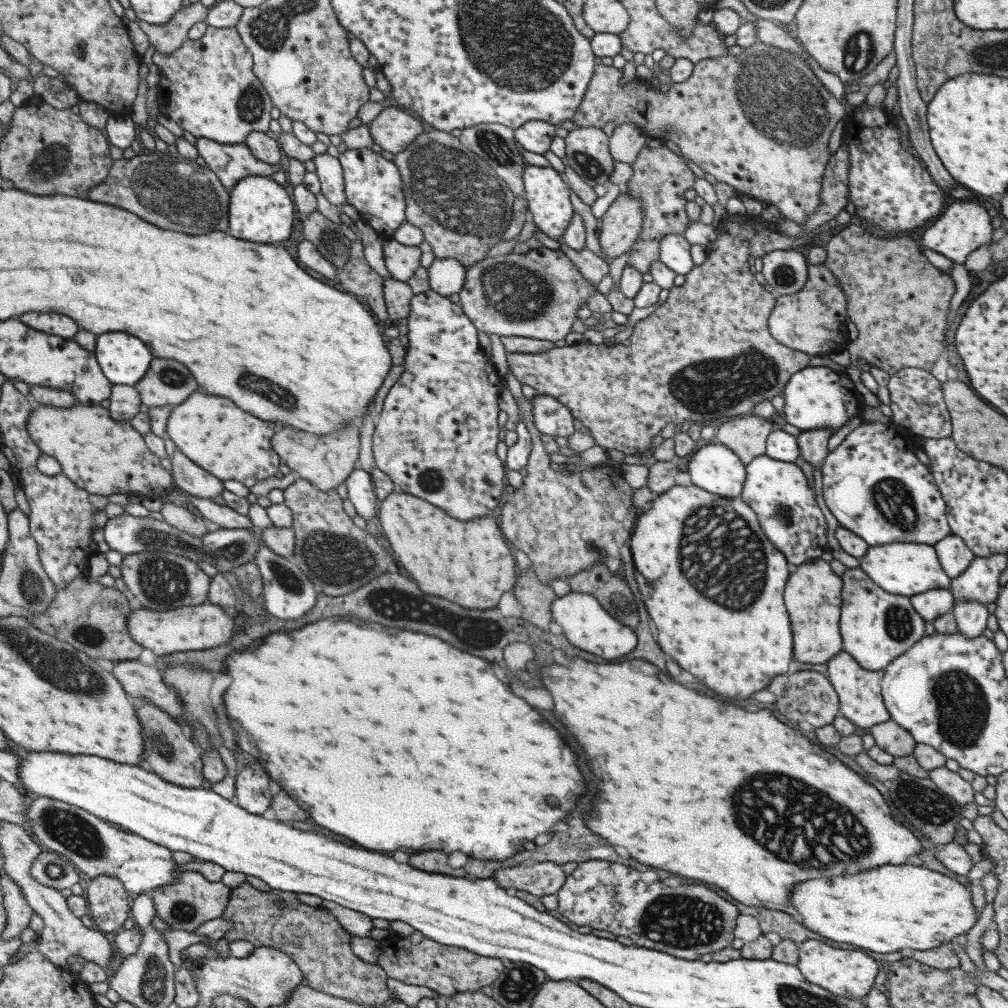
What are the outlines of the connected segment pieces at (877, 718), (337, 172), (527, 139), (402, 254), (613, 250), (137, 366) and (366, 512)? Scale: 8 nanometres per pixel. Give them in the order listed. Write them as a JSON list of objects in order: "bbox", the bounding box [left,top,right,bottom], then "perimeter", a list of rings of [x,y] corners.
[{"bbox":[826,651,890,728],"perimeter":[[[845,651],[835,654],[827,663],[826,677],[838,696],[839,714],[859,728],[869,728],[890,719],[880,693],[882,670],[869,672],[860,668]]]},{"bbox":[312,153,346,208],"perimeter":[[[327,153],[316,154],[312,158],[314,173],[320,183],[320,193],[331,204],[338,208],[346,202],[342,168],[338,158]]]},{"bbox":[513,120,557,154],"perimeter":[[[529,120],[514,129],[513,138],[522,150],[543,154],[550,147],[557,126],[545,124],[541,120]]]},{"bbox":[382,240,420,282],"perimeter":[[[389,240],[389,242],[383,242],[382,255],[388,274],[401,282],[406,282],[420,267],[418,246],[405,246],[395,240]]]},{"bbox":[598,190,644,260],"perimeter":[[[622,190],[601,216],[598,240],[608,260],[627,252],[635,242],[644,219],[642,207],[639,199]]]},{"bbox":[93,332,151,386],"perimeter":[[[125,332],[97,335],[93,352],[101,372],[112,385],[134,386],[151,362],[151,354],[145,344]]]},{"bbox":[343,465,377,522],"perimeter":[[[356,465],[343,483],[347,490],[347,498],[353,504],[356,514],[369,522],[376,516],[375,506],[377,506],[370,474]]]}]

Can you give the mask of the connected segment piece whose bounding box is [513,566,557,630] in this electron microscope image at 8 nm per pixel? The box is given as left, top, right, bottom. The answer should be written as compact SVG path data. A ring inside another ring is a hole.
M531 566L527 572L521 571L519 574L519 578L513 586L513 596L521 605L520 617L533 626L547 630L549 622L552 620L550 604L557 596L550 587L541 584Z

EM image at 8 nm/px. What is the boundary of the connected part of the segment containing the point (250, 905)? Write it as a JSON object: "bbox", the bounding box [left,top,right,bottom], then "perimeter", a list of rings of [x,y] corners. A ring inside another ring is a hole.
{"bbox":[220,881,391,1007],"perimeter":[[[247,881],[230,889],[229,894],[227,906],[220,916],[230,922],[230,929],[225,931],[223,936],[228,942],[247,940],[254,948],[275,947],[287,953],[287,956],[290,956],[290,959],[302,971],[303,980],[307,980],[308,986],[317,992],[369,1007],[386,1005],[391,999],[391,992],[386,987],[388,977],[386,972],[379,965],[363,962],[354,955],[350,949],[351,935],[343,930],[337,919],[327,909],[321,906],[302,905],[297,900],[297,893],[291,891],[285,892],[285,890],[275,890],[275,888],[268,892],[259,891],[249,885]]]}

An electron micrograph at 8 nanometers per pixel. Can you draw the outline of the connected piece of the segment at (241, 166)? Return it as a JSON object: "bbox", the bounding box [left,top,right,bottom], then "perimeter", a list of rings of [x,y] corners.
{"bbox":[194,137,279,190],"perimeter":[[[199,137],[194,144],[198,155],[206,162],[208,169],[227,190],[233,189],[244,176],[271,176],[279,169],[279,163],[267,164],[254,157],[243,144],[221,144]]]}

